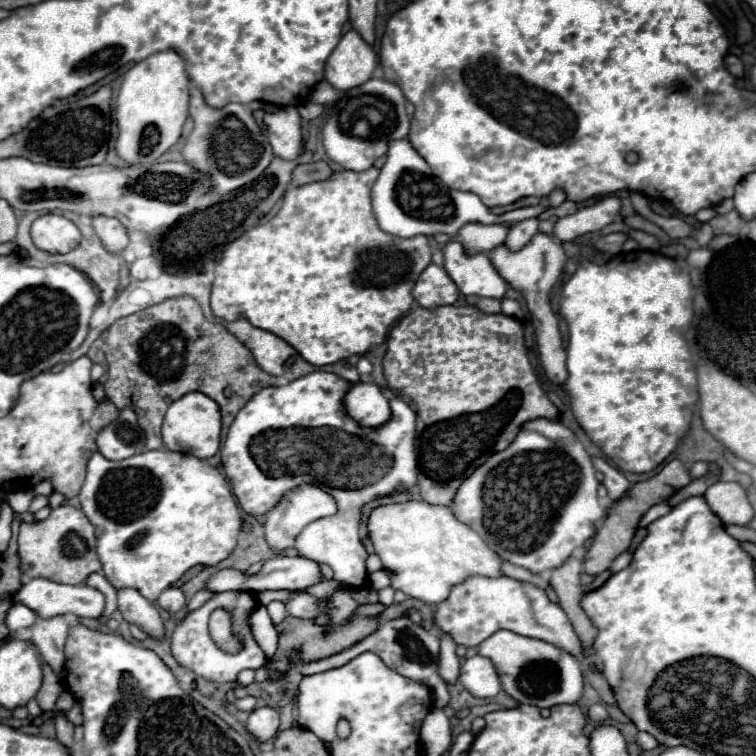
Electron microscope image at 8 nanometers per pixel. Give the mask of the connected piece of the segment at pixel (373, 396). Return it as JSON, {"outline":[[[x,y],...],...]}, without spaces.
{"outline":[[[359,381],[351,385],[343,397],[343,405],[361,427],[379,427],[391,417],[389,401],[375,383]]]}

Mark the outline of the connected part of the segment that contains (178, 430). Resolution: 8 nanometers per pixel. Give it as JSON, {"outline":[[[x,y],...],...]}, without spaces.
{"outline":[[[191,391],[181,399],[173,401],[165,413],[163,443],[171,451],[181,451],[195,455],[199,459],[209,459],[219,449],[219,437],[221,437],[221,409],[211,397],[199,391]]]}

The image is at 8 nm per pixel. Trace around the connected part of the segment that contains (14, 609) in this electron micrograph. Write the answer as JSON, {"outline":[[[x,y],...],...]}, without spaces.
{"outline":[[[11,605],[9,615],[7,615],[7,627],[11,631],[17,631],[21,627],[31,627],[37,621],[37,615],[27,609],[25,605]]]}

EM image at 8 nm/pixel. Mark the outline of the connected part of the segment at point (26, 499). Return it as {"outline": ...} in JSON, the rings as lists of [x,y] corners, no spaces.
{"outline":[[[13,491],[13,493],[5,495],[5,501],[9,503],[9,507],[11,507],[13,511],[23,513],[23,521],[35,521],[35,519],[33,519],[33,515],[31,515],[31,513],[27,513],[29,503],[31,503],[31,499],[33,499],[33,497],[35,497],[35,495],[33,495],[33,491]]]}

